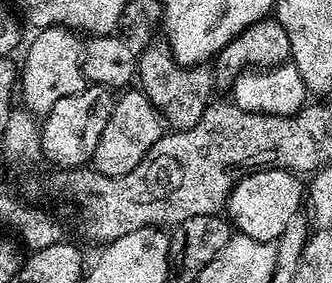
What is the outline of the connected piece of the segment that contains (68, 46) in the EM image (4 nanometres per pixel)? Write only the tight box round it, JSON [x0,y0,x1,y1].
[22,26,86,117]

